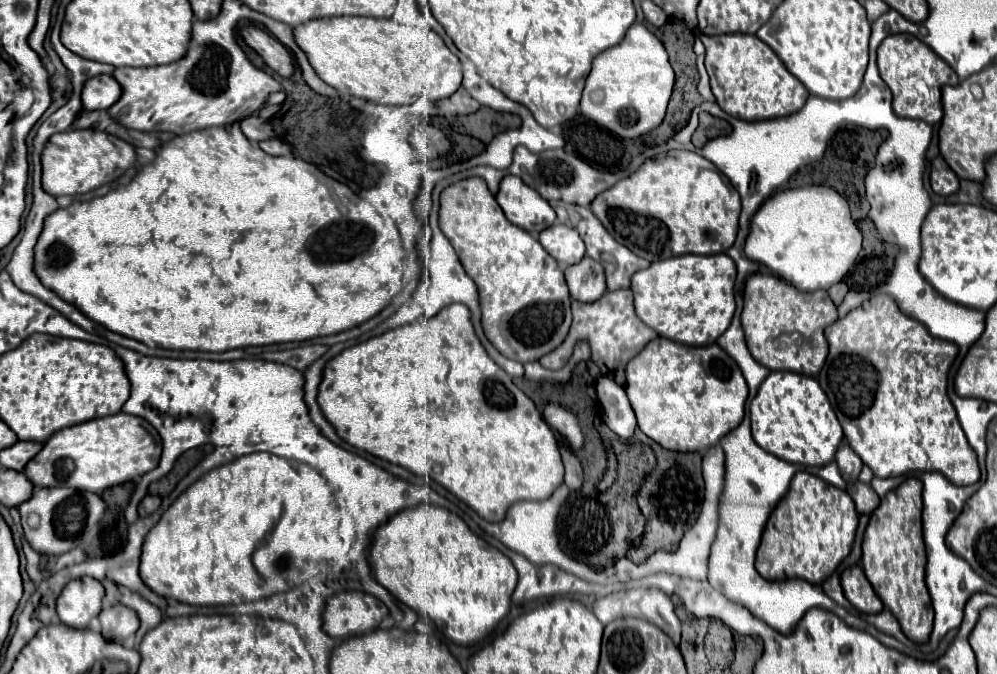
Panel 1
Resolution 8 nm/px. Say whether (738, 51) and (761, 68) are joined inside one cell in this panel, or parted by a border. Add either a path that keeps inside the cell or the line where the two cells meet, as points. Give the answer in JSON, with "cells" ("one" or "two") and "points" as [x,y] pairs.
{"cells":"one","points":[[749,60]]}

